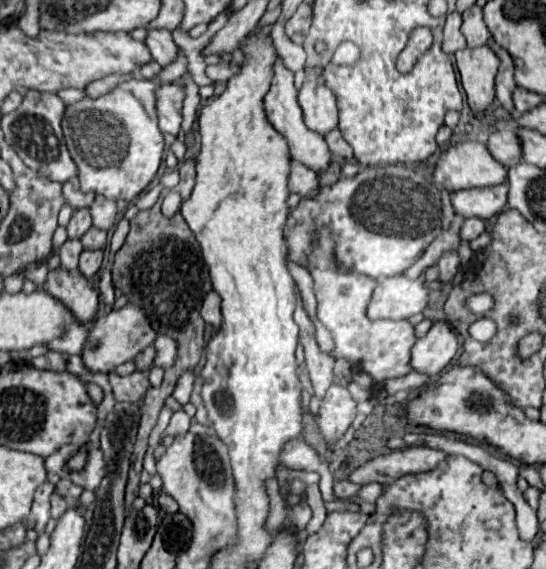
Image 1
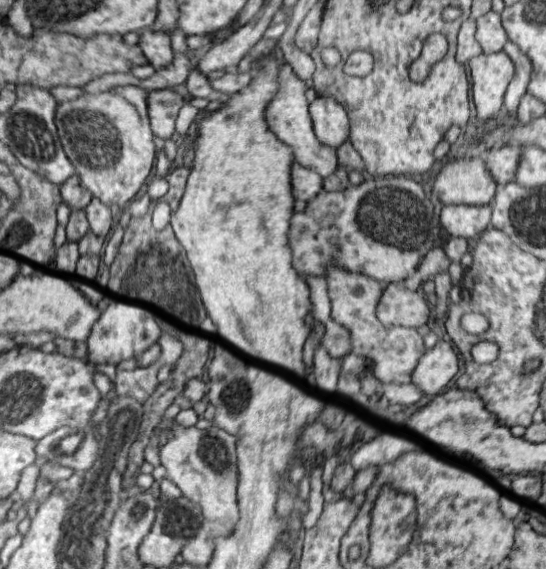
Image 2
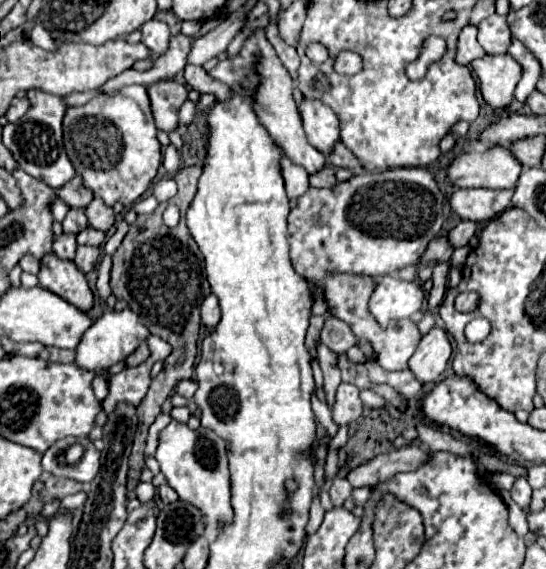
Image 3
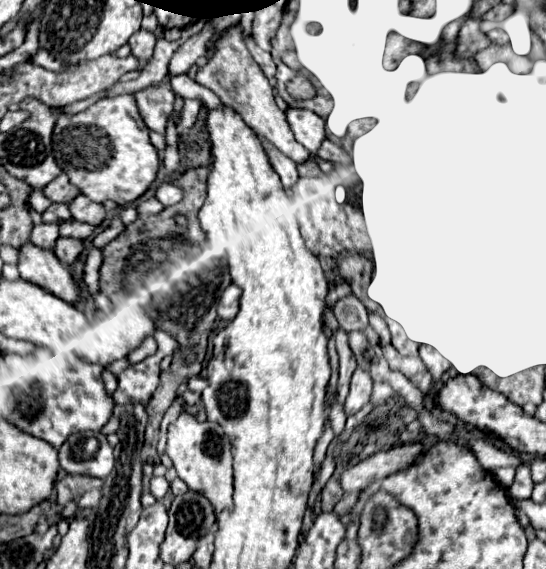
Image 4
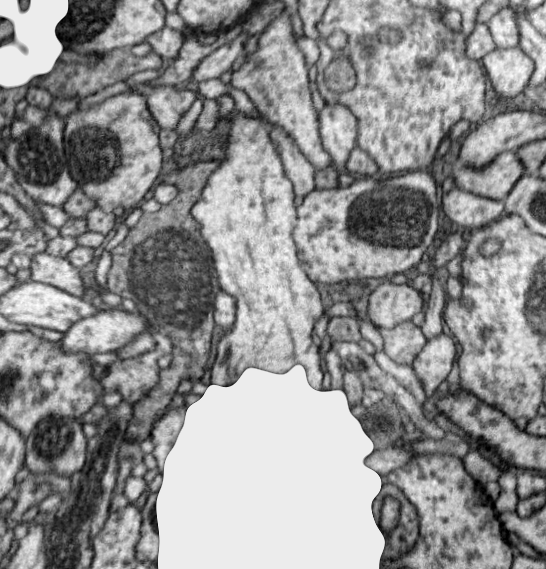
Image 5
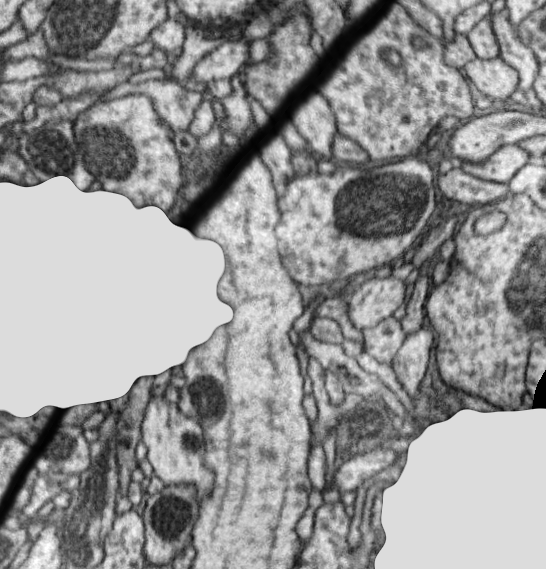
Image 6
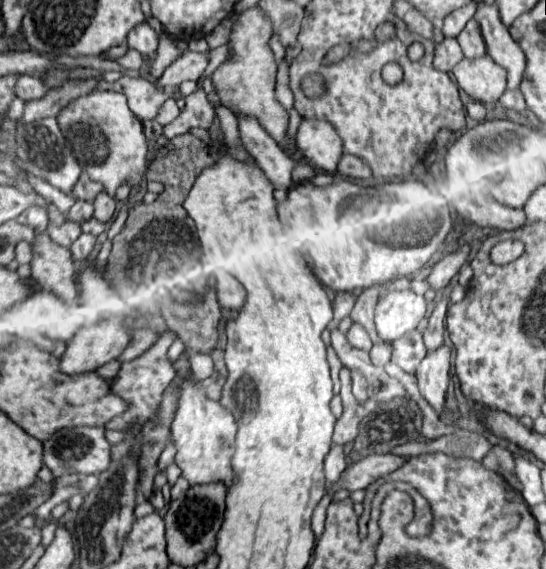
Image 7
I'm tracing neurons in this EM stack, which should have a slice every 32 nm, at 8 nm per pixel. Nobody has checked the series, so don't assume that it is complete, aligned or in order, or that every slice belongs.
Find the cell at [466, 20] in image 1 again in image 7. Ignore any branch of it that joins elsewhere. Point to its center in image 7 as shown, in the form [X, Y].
[472, 44]

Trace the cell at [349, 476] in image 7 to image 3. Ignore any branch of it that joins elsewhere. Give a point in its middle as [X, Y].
[384, 467]

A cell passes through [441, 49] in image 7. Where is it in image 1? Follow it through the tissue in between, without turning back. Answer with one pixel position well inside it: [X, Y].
[452, 39]

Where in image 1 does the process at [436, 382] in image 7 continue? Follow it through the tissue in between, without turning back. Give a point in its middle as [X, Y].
[435, 350]

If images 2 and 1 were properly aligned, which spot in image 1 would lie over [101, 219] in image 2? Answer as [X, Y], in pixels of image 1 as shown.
[105, 212]

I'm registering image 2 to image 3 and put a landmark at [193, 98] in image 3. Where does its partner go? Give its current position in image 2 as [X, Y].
[194, 106]

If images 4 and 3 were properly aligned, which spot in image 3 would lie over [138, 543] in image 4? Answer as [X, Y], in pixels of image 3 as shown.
[122, 549]

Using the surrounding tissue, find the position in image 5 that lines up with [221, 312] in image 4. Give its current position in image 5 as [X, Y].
[218, 319]

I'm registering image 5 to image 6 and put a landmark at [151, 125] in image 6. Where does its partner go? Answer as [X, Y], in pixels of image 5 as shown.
[138, 123]

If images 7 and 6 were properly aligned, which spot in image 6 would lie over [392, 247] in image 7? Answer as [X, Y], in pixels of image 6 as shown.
[372, 239]

